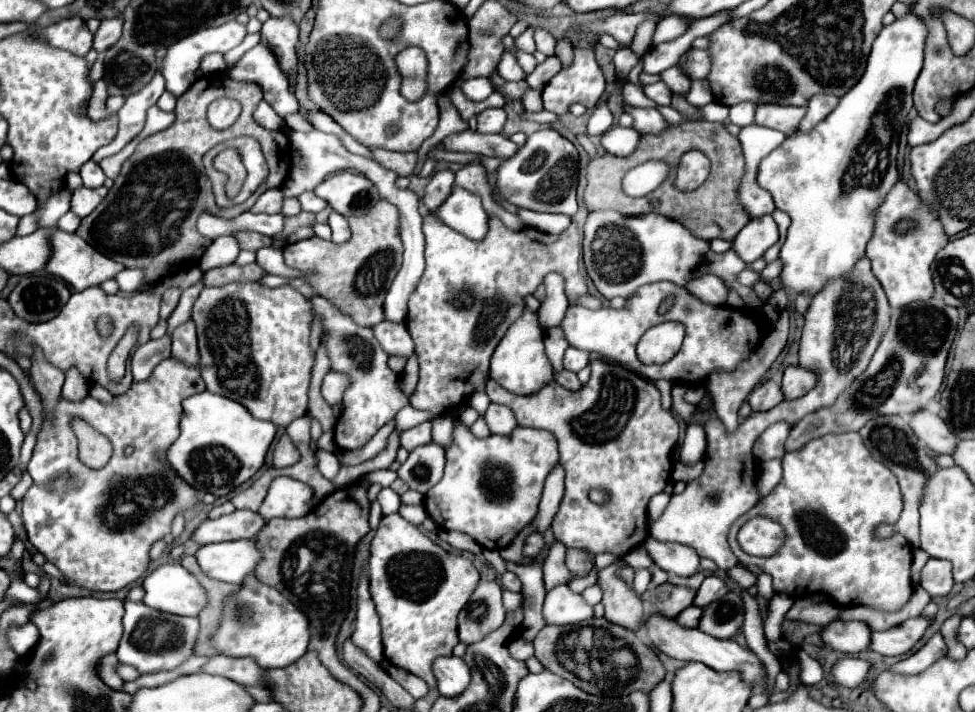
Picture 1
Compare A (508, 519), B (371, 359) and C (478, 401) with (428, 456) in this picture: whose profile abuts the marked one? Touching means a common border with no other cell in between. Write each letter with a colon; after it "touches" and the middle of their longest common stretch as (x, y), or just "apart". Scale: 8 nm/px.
A: touches (442, 471)
B: apart
C: apart

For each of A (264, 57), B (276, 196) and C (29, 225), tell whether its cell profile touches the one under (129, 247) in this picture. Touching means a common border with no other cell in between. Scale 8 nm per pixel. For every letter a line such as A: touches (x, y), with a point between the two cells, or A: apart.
A: touches (246, 82)
B: touches (272, 187)
C: apart

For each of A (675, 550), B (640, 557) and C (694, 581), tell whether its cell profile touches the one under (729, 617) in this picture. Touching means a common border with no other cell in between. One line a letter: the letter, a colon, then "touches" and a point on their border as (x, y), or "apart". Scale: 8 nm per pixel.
A: apart
B: apart
C: apart

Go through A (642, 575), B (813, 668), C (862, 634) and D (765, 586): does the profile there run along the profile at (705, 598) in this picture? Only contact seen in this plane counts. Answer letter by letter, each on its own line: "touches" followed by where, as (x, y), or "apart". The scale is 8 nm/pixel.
A: apart
B: apart
C: apart
D: apart

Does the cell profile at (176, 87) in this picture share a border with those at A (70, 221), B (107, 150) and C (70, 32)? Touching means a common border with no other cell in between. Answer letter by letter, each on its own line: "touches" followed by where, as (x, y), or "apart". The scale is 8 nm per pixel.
A: apart
B: touches (163, 77)
C: apart

